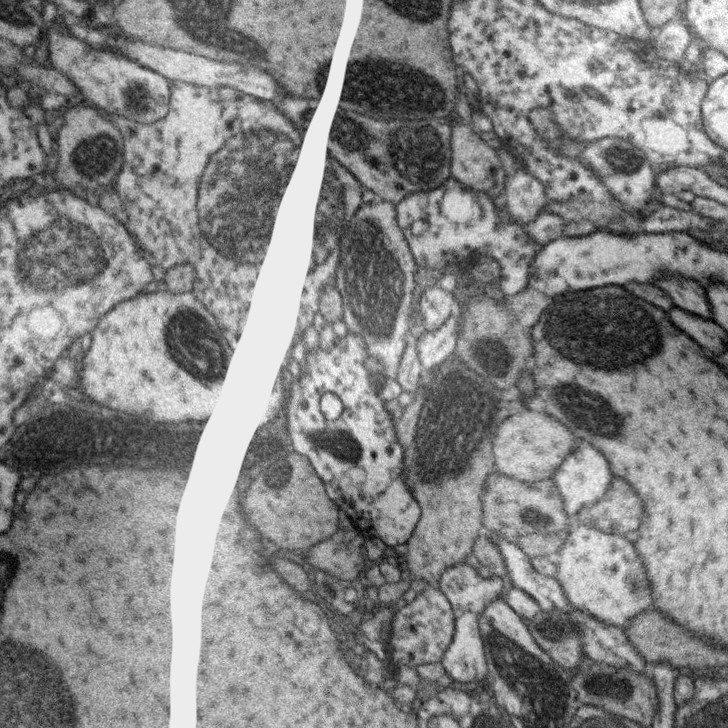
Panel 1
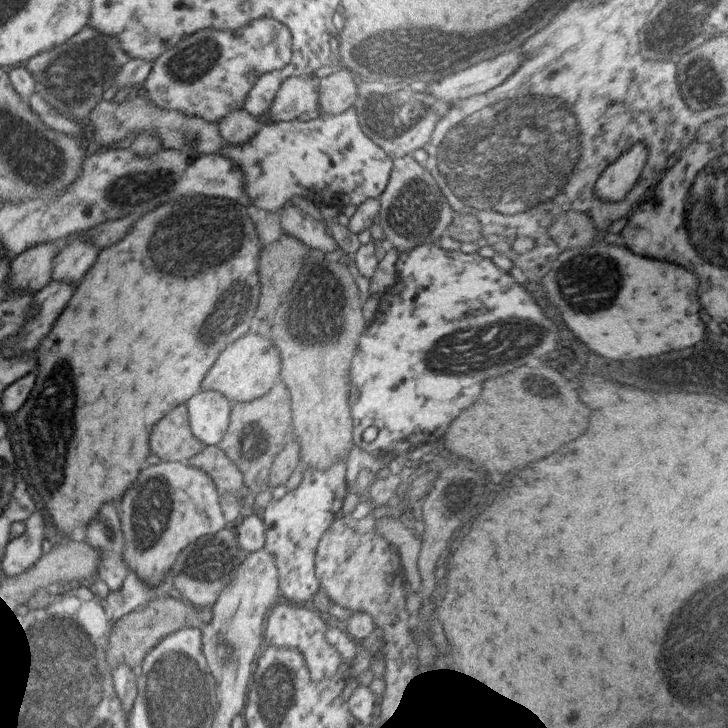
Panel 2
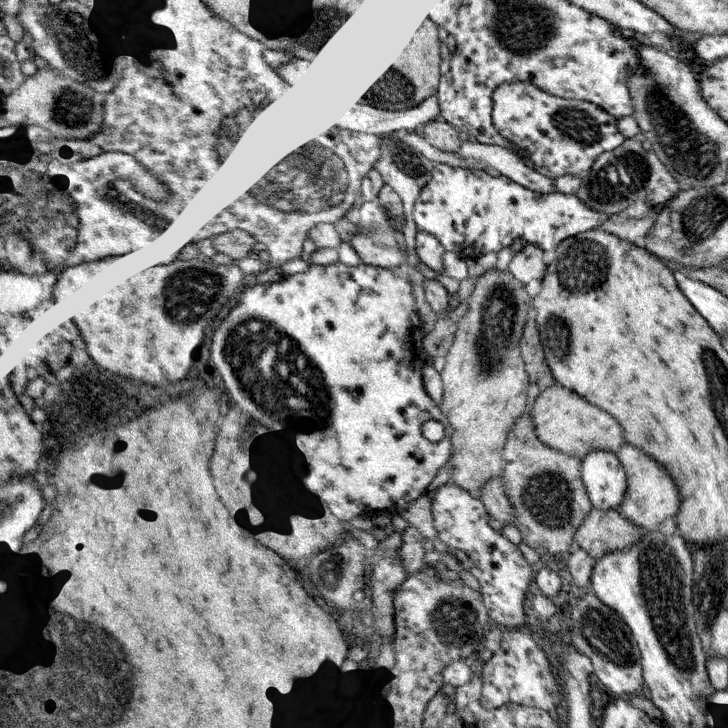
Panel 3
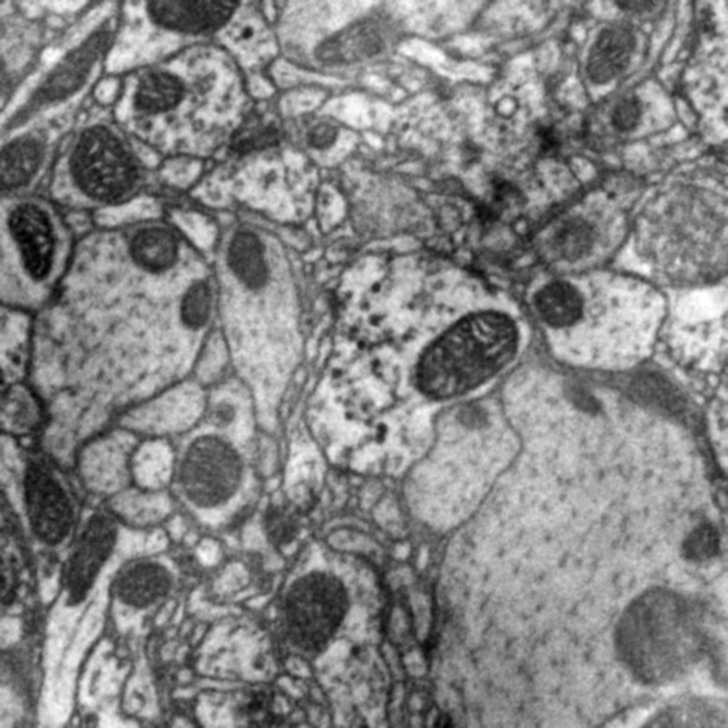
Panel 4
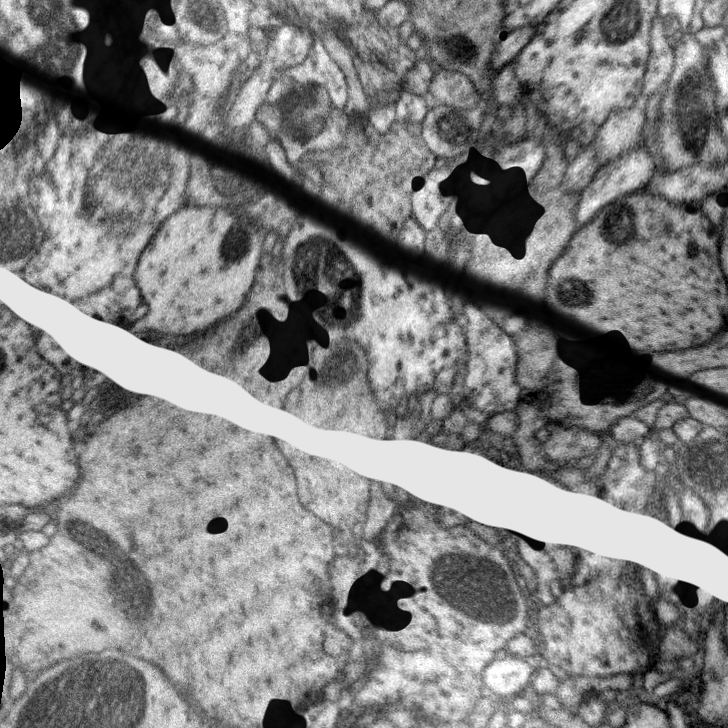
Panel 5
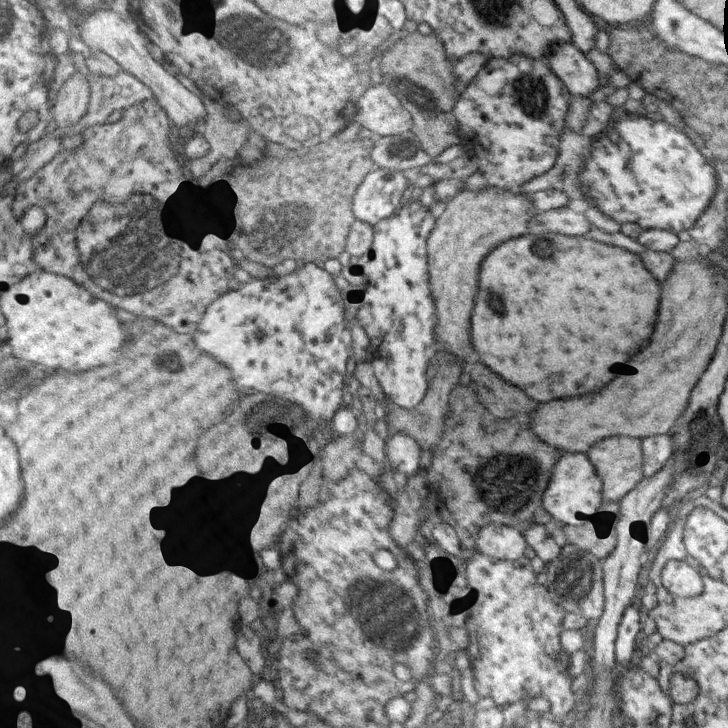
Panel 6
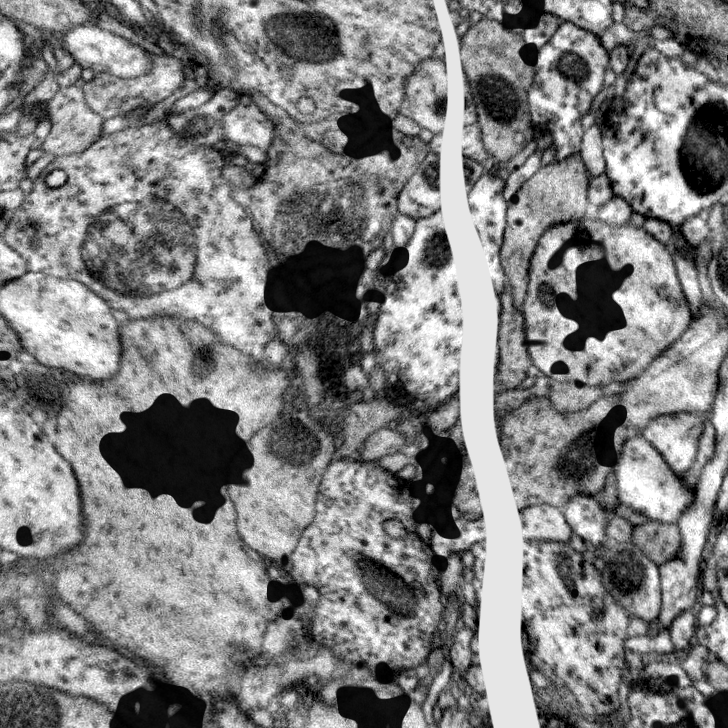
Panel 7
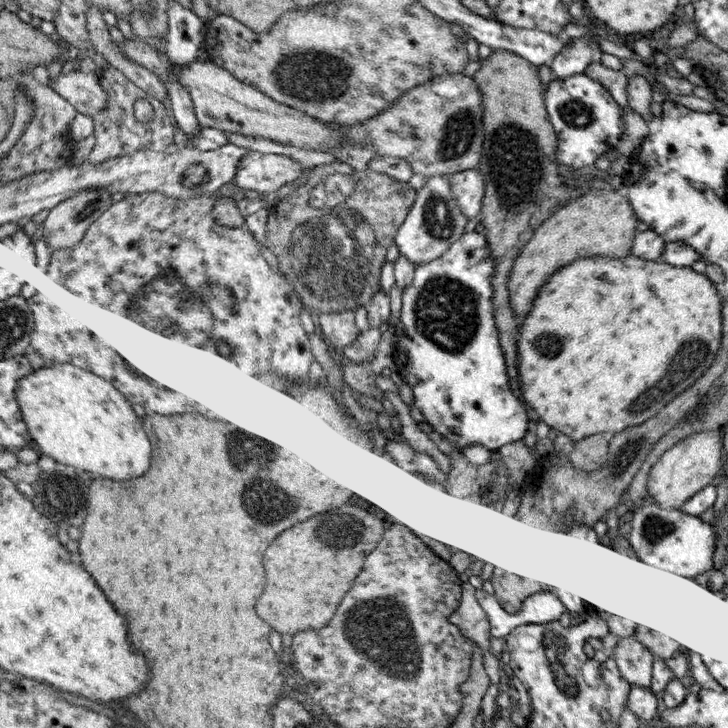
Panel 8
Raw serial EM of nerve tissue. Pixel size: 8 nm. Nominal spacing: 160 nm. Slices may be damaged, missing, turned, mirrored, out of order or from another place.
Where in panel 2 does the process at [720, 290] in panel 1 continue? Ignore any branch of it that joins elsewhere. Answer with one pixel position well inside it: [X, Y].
[30, 272]

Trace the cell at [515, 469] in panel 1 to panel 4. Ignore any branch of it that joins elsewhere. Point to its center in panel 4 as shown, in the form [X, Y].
[173, 412]

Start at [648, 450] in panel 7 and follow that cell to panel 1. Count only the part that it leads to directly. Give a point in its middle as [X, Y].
[586, 476]

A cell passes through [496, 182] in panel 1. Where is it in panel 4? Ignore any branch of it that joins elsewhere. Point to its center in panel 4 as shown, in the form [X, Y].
[296, 104]

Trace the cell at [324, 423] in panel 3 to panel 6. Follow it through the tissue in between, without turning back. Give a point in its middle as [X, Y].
[291, 335]

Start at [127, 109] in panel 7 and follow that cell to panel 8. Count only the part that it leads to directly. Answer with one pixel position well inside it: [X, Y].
[117, 133]

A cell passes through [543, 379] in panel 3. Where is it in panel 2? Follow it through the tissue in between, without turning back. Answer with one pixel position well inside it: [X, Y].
[278, 262]

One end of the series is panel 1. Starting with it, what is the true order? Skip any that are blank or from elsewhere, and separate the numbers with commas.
1, 2, 3, 4, 5, 6, 7, 8

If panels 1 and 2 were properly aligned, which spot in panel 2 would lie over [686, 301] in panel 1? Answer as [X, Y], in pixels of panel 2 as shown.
[102, 226]

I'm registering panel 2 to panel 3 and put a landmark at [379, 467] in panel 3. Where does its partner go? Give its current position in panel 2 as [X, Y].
[397, 397]

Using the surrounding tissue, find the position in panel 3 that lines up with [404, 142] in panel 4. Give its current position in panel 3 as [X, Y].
[354, 169]

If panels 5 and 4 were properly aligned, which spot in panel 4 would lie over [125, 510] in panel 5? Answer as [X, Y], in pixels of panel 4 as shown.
[647, 513]

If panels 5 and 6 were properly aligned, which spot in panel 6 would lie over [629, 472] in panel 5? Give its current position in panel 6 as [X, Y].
[498, 592]

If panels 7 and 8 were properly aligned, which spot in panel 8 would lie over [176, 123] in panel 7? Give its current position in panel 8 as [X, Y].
[170, 178]

